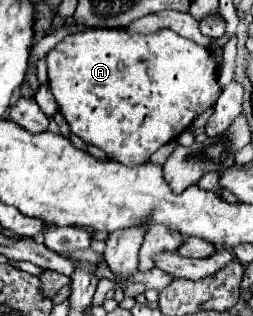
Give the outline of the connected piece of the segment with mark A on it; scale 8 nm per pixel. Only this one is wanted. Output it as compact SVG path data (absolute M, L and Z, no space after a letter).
M165 28L155 34L129 34L125 30L85 30L63 38L47 56L49 88L55 96L59 112L67 120L71 132L85 144L101 148L107 158L125 166L149 162L149 156L163 144L171 142L191 122L211 108L219 98L217 66L207 48L177 36Z

